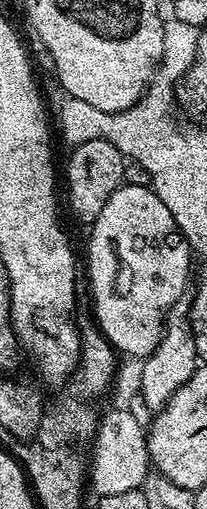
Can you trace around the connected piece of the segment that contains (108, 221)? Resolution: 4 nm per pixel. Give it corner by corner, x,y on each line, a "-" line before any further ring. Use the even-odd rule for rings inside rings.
121,185
106,201
106,205
102,205
102,213
98,213
96,222
91,224
90,231
92,231
92,236
88,239
88,275
92,278
92,299
96,302
96,319
100,322
99,330
117,352
123,353
125,351
128,355
147,357
160,341
164,329
165,315
174,305
174,301
178,300
189,286
188,255
190,256
190,248
188,240
178,229
174,217
170,217
170,209
166,209
166,205
162,205
162,201
152,192
152,188
139,187
138,185

